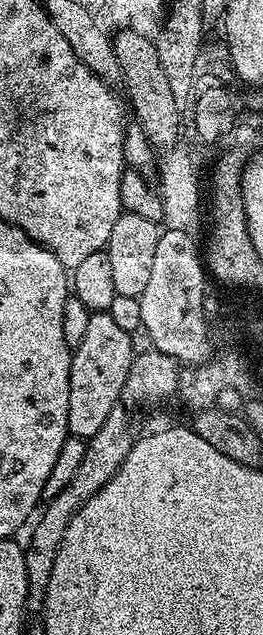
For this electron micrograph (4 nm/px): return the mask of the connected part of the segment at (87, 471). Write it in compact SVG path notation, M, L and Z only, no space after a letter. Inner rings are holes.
M156 348L135 356L132 367L128 371L128 379L124 379L124 391L118 400L119 405L112 407L112 415L104 419L104 427L100 427L100 431L96 431L96 435L86 441L84 460L80 462L76 475L72 475L72 483L68 483L68 487L64 487L60 495L49 498L45 502L46 510L44 505L41 512L37 514L33 522L34 530L30 533L30 542L25 542L24 545L26 551L24 571L28 573L26 604L31 610L41 610L48 579L52 579L52 563L56 559L56 551L60 551L60 539L64 539L64 531L72 515L76 515L82 504L92 499L92 495L96 495L96 491L100 491L100 487L107 485L112 475L120 471L128 451L134 446L135 438L130 437L130 413L126 409L146 409L149 405L158 405L161 401L168 400L170 396L174 397L180 382L178 369L180 370L179 361L172 359L172 355L164 355Z

